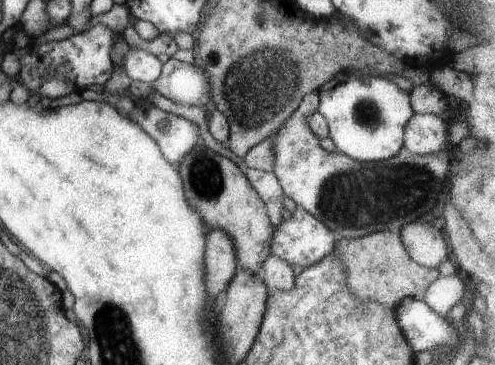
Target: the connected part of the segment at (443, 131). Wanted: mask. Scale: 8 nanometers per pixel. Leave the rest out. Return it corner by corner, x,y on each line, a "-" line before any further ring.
413,112
407,120
402,137
402,149
424,156
437,154
448,148
446,117

